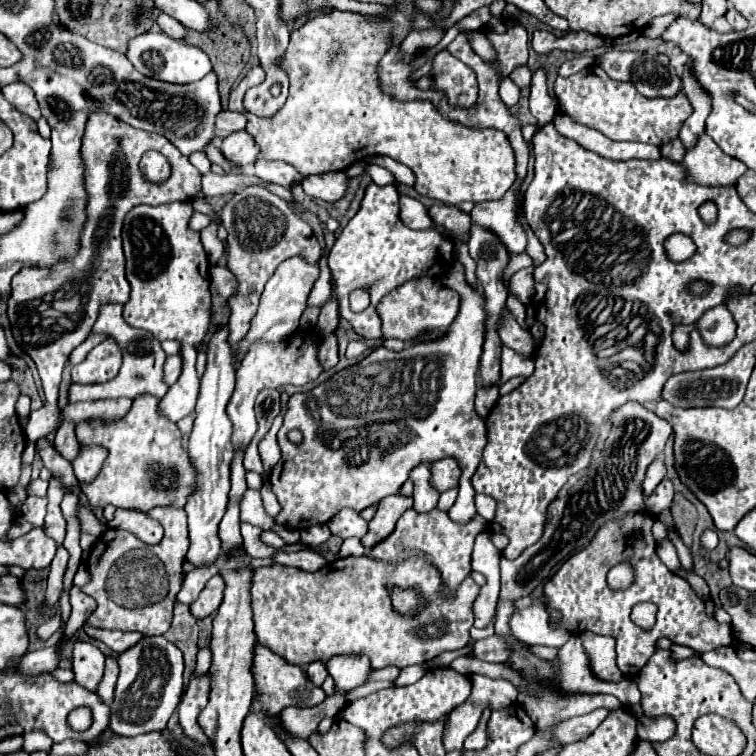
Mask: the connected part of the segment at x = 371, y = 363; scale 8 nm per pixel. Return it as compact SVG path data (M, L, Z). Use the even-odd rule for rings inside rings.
M452 263L452 271L442 275L442 283L454 289L462 301L444 339L408 345L398 353L378 347L312 391L290 397L284 425L278 431L282 459L270 473L272 491L282 505L276 517L280 525L286 527L288 523L290 529L308 529L328 523L344 507L362 511L398 493L416 465L444 457L454 457L462 469L460 493L448 511L449 517L457 523L467 523L477 513L470 477L480 463L486 443L486 425L474 411L476 373L486 335L486 305L484 295L468 285L462 263ZM372 423L404 423L406 431L396 431L388 445L382 445L382 433L372 433L366 439L346 439L338 449L332 447L336 433ZM290 429L304 433L300 445L288 441L286 433Z

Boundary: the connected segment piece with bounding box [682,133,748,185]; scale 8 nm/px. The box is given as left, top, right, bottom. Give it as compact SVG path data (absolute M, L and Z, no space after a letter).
M706 133L696 141L696 147L688 149L682 163L688 167L688 179L700 185L730 185L748 171L748 167L738 159L724 155Z

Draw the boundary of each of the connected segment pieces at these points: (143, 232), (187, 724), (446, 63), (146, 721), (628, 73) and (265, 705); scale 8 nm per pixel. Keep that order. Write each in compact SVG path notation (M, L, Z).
M190 201L168 205L138 205L126 219L122 229L126 279L132 287L130 299L124 305L124 319L132 327L150 331L156 339L176 339L182 343L184 371L180 379L160 401L160 411L170 421L180 421L196 407L200 379L196 375L196 343L206 339L210 323L210 261L200 243L200 233L190 229L194 209Z
M192 675L190 685L188 685L184 699L180 703L180 725L182 725L184 733L190 739L194 739L198 743L206 743L206 745L210 745L210 741L202 733L196 719L198 719L200 711L206 707L206 701L208 701L208 693L210 693L210 681L208 679L210 679L210 675L204 675L202 679Z
M446 49L434 57L432 77L434 87L442 89L448 95L450 105L470 107L472 103L476 103L478 85L474 71L456 57L452 57Z
M144 637L118 657L120 675L116 681L110 731L122 737L136 737L148 731L164 731L182 695L184 661L182 651L166 637Z
M608 51L604 53L598 63L602 65L602 69L606 69L606 73L612 79L618 81L630 81L634 83L634 87L638 89L638 93L642 93L644 97L672 97L678 95L682 89L682 79L678 77L676 69L670 65L670 59L666 55L654 55L650 57L648 53L636 53L636 51Z
M256 647L254 651L254 667L252 667L254 679L256 679L256 699L254 699L254 711L262 713L280 713L284 707L296 705L296 707L312 707L326 699L326 693L322 687L316 687L306 671L302 667L296 667L288 663L286 659L280 659L280 655L274 655L266 647Z

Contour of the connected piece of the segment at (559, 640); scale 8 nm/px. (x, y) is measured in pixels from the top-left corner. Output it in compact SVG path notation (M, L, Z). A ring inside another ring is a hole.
M532 597L532 605L516 611L510 627L516 631L520 641L526 641L530 645L546 645L546 647L562 647L568 639L570 633L564 629L552 629L548 625L548 613L542 607L544 603L536 597Z

